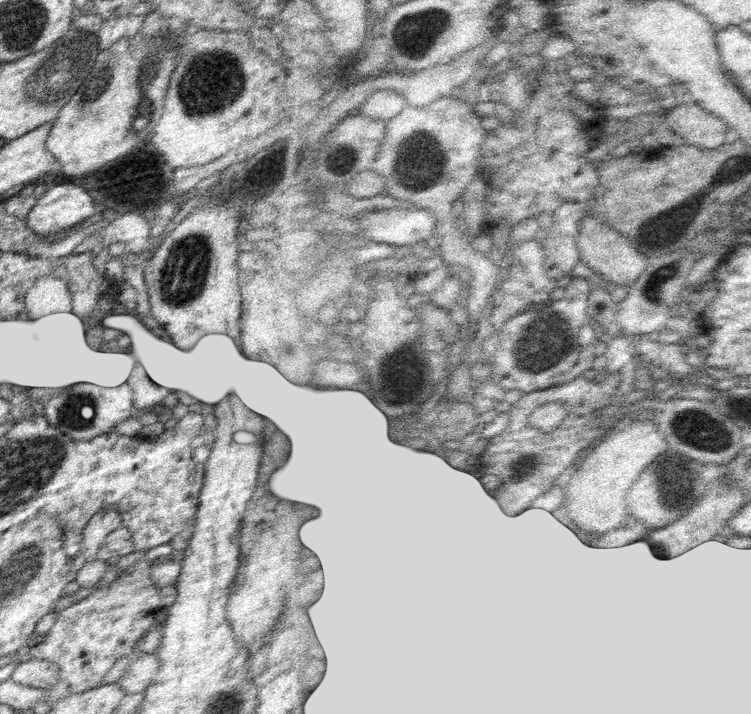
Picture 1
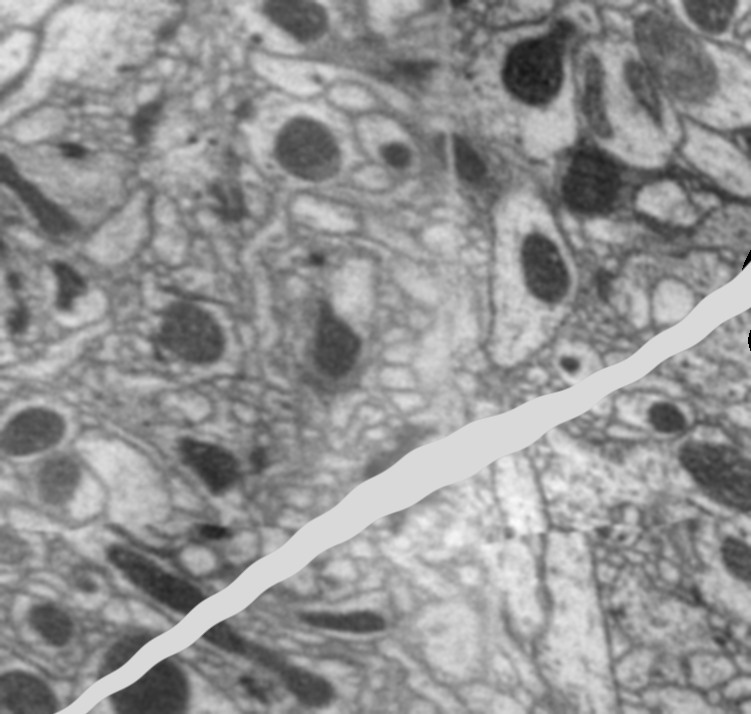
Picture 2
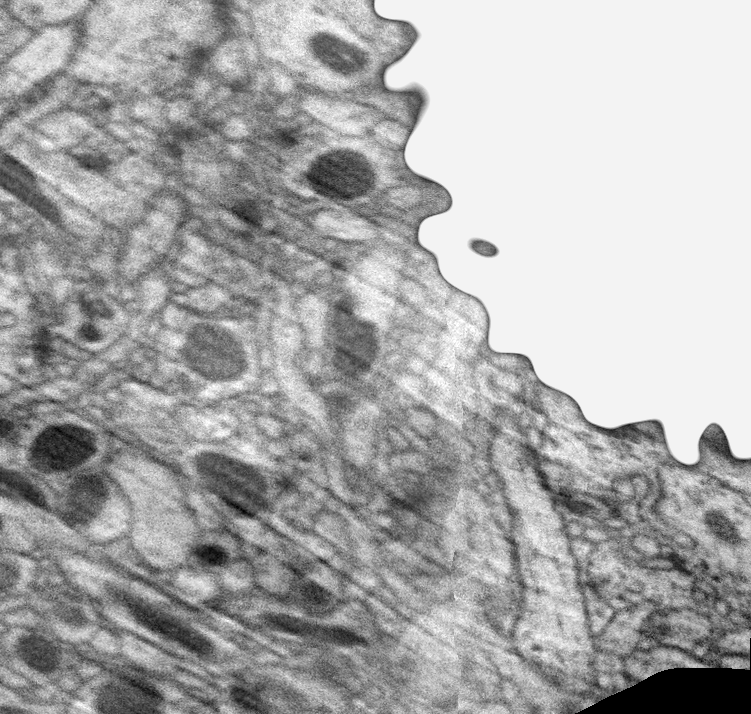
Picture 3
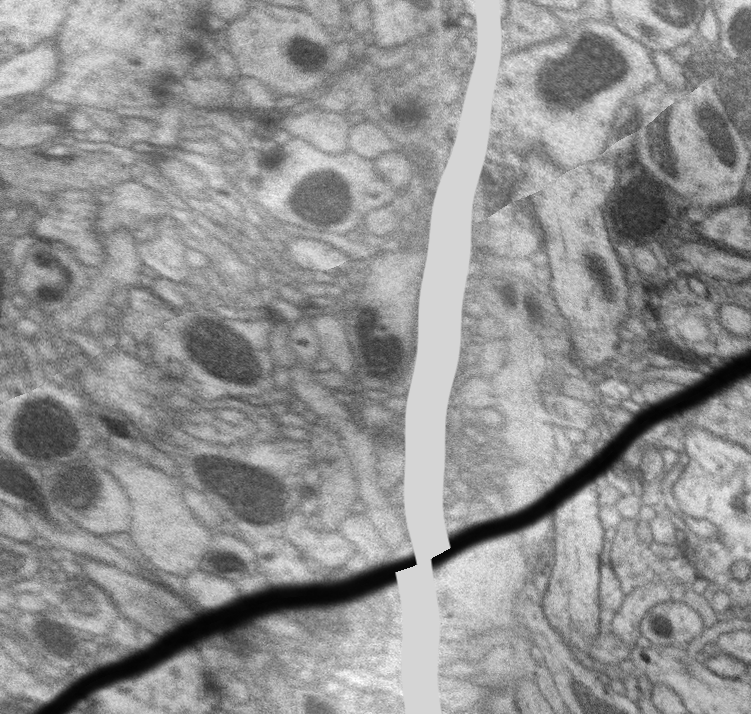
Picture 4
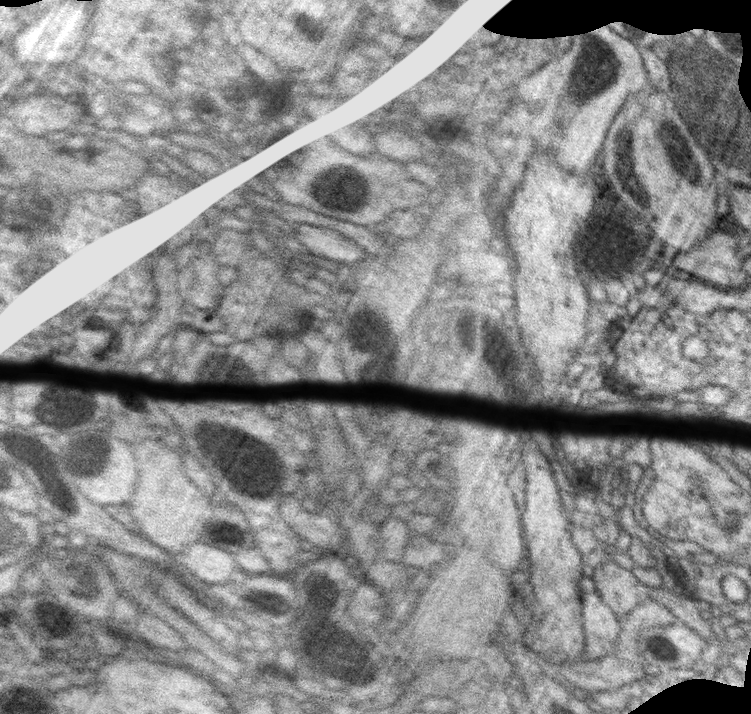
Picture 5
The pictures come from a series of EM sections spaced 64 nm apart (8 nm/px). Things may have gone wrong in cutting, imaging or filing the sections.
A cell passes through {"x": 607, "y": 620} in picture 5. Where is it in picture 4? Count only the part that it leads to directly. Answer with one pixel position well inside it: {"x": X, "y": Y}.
{"x": 612, "y": 599}

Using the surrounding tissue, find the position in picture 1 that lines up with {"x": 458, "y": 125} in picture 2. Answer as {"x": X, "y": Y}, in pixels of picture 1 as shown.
{"x": 284, "y": 128}

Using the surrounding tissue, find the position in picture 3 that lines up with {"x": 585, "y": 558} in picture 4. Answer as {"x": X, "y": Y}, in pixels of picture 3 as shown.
{"x": 559, "y": 585}

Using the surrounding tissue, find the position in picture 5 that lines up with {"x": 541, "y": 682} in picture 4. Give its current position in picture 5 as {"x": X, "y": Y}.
{"x": 519, "y": 713}

